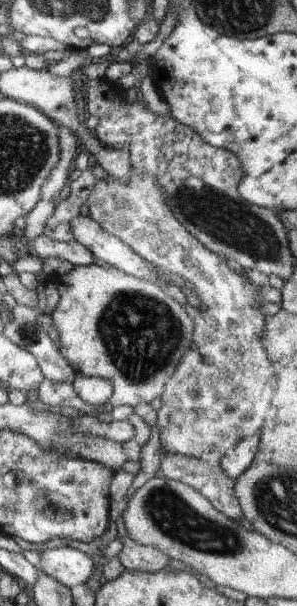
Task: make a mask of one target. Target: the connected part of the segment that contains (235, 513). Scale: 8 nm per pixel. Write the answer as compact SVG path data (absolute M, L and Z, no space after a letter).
M165 452L161 457L159 470L163 470L165 477L184 482L187 486L191 486L194 490L197 490L217 511L223 513L225 517L233 520L237 525L240 525L244 514L234 494L234 479L229 478L228 474L223 472L219 461L207 462L197 458L183 456L182 454Z

